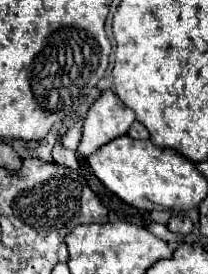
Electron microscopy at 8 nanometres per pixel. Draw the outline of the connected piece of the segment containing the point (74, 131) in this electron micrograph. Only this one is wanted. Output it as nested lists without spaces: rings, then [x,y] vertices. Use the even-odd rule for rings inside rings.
[[[77,123],[77,125],[73,125],[63,137],[61,137],[61,143],[63,143],[63,147],[67,147],[67,149],[77,149],[77,145],[79,145],[79,139],[81,139],[81,123]]]

